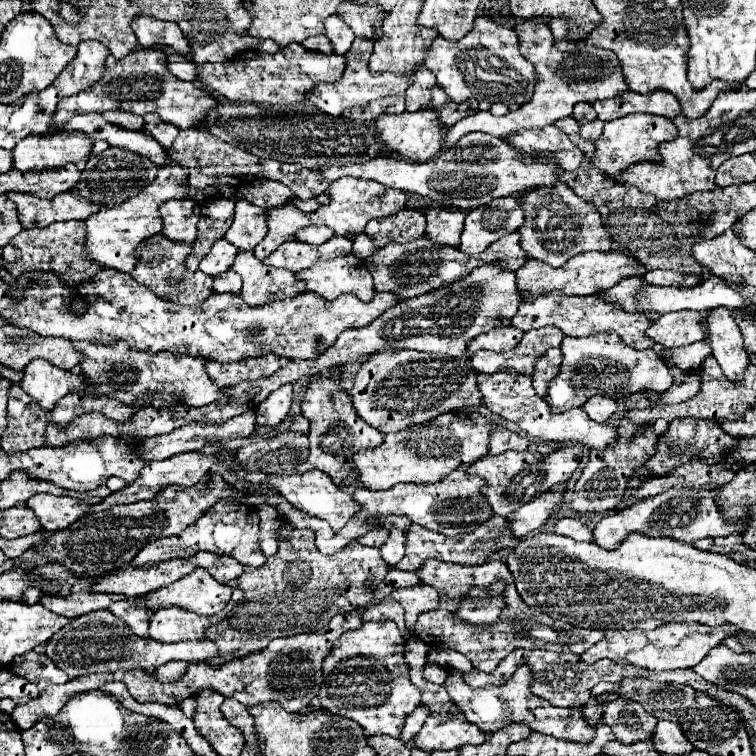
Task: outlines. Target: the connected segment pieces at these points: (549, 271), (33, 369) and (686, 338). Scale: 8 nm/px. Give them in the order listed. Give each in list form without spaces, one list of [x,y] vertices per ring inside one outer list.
[[[584,252],[570,258],[564,266],[552,268],[540,260],[528,258],[522,268],[518,268],[518,288],[524,296],[542,296],[542,292],[566,292],[566,296],[586,296],[598,290],[614,286],[626,276],[642,276],[646,268],[632,258],[626,258],[620,252]]]
[[[32,360],[20,380],[20,388],[28,392],[30,398],[42,408],[42,412],[52,412],[54,404],[64,398],[70,390],[78,390],[82,380],[72,370],[62,370],[46,360]]]
[[[682,310],[682,312],[670,312],[666,316],[660,316],[652,322],[652,326],[646,330],[646,336],[650,336],[654,342],[666,346],[666,348],[678,348],[688,346],[698,340],[704,340],[706,334],[700,326],[704,314],[694,310]]]

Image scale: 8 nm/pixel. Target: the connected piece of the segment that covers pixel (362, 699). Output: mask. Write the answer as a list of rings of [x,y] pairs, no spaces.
[[[364,622],[360,628],[346,632],[334,642],[334,648],[322,662],[324,672],[324,684],[318,692],[318,700],[324,710],[330,714],[346,716],[350,720],[356,720],[362,728],[366,728],[366,734],[382,734],[382,732],[394,732],[392,738],[400,738],[402,734],[402,716],[406,712],[414,710],[414,704],[420,704],[420,692],[410,682],[410,674],[406,668],[406,660],[402,656],[404,652],[404,638],[394,622]]]

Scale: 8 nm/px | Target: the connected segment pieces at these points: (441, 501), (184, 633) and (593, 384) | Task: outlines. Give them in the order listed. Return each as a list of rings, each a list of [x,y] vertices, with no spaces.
[[[454,470],[454,472],[450,472],[450,476],[442,478],[440,482],[434,482],[434,484],[396,484],[394,488],[390,488],[386,492],[372,492],[366,488],[356,488],[352,492],[352,496],[354,496],[354,502],[358,502],[360,510],[354,514],[352,520],[348,520],[346,528],[342,528],[340,532],[332,532],[332,528],[326,524],[325,520],[308,516],[302,510],[295,508],[280,492],[273,494],[273,496],[279,501],[276,510],[282,522],[287,522],[297,529],[310,528],[314,530],[316,540],[318,540],[318,550],[322,554],[336,554],[340,548],[350,544],[350,540],[358,540],[362,534],[374,530],[376,524],[382,526],[390,514],[392,516],[408,516],[412,522],[416,522],[432,532],[446,534],[446,536],[472,532],[478,524],[482,524],[484,520],[488,520],[494,514],[490,504],[486,502],[486,498],[480,494],[482,486],[484,486],[484,480],[480,476],[468,476],[466,472]]]
[[[234,588],[232,600],[228,606],[214,614],[214,616],[198,616],[194,612],[186,612],[184,608],[162,608],[158,612],[152,612],[150,626],[148,626],[148,636],[158,640],[158,642],[182,642],[182,640],[196,640],[204,638],[204,630],[210,624],[220,622],[234,604],[238,604],[244,598],[244,592],[240,588]]]
[[[600,332],[586,338],[564,336],[562,340],[562,368],[554,380],[548,382],[546,402],[554,414],[562,414],[566,410],[582,406],[590,396],[602,394],[614,400],[624,400],[628,394],[640,390],[656,390],[664,392],[672,386],[672,374],[658,358],[654,350],[634,350],[624,344],[618,334]]]

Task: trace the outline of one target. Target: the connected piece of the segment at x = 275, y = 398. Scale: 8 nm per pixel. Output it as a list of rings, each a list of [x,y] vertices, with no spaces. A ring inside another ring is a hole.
[[[284,384],[282,388],[274,390],[262,404],[258,406],[258,418],[256,422],[260,426],[276,428],[288,414],[292,404],[292,384]]]

